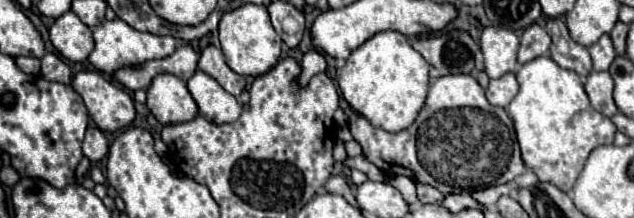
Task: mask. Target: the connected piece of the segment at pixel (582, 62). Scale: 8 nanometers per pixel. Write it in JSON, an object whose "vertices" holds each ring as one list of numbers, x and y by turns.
{"vertices":[[551,18,547,20,545,30,549,32,553,44,551,44,551,58,567,68,567,70,575,70,579,76,587,76,591,72,591,56,589,50,585,46,579,46,577,42,571,40,565,24,559,18]]}

